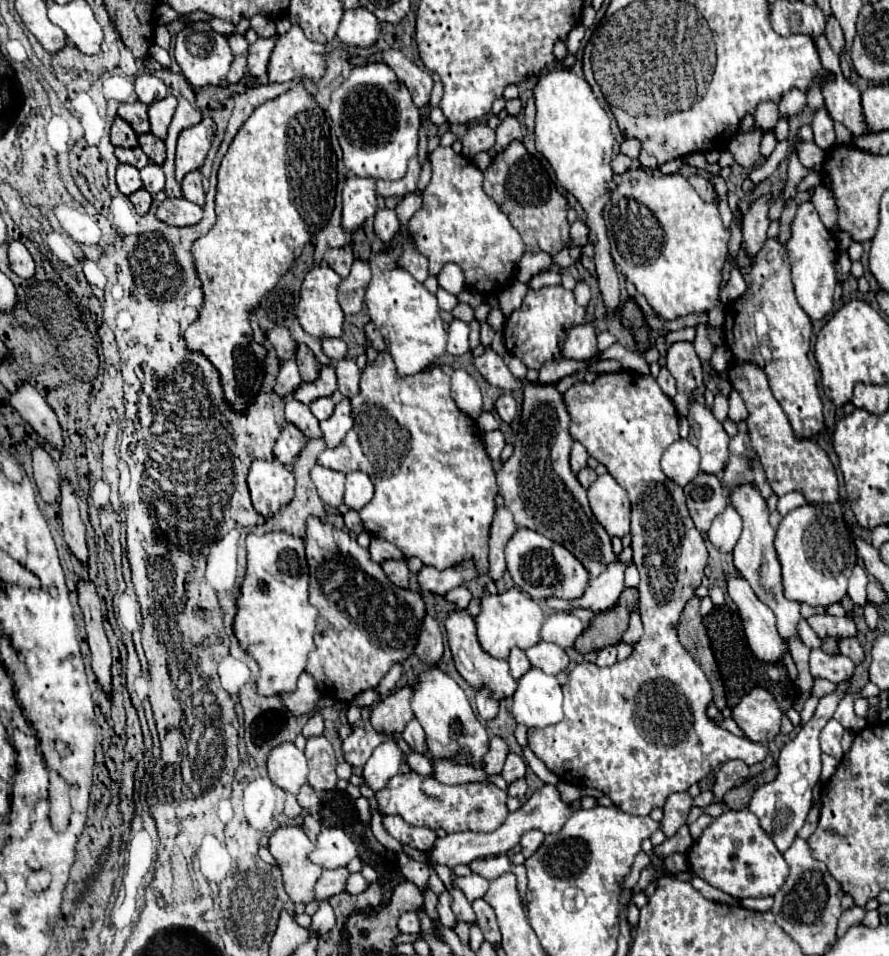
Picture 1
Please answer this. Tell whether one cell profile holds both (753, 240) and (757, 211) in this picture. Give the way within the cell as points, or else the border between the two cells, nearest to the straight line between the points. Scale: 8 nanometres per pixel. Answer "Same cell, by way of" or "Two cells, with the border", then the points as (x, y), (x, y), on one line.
Same cell, by way of (751, 230)

